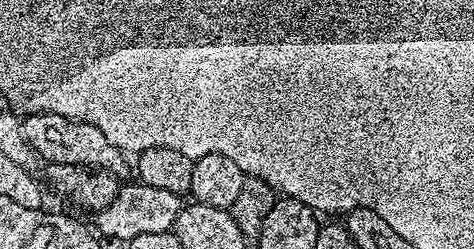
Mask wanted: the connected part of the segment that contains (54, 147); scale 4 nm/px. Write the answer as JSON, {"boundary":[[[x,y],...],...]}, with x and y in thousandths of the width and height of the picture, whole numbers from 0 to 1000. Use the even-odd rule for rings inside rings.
{"boundary":[[[55,458],[42,478],[42,494],[44,546],[53,558],[55,590],[63,606],[70,598],[89,635],[89,655],[175,659],[222,683],[228,699],[262,703],[266,622],[251,594],[243,594],[243,578],[234,578],[234,562],[226,562],[226,546],[209,530],[209,514],[192,514],[192,498],[152,490],[141,466],[116,466],[114,458]]]}

